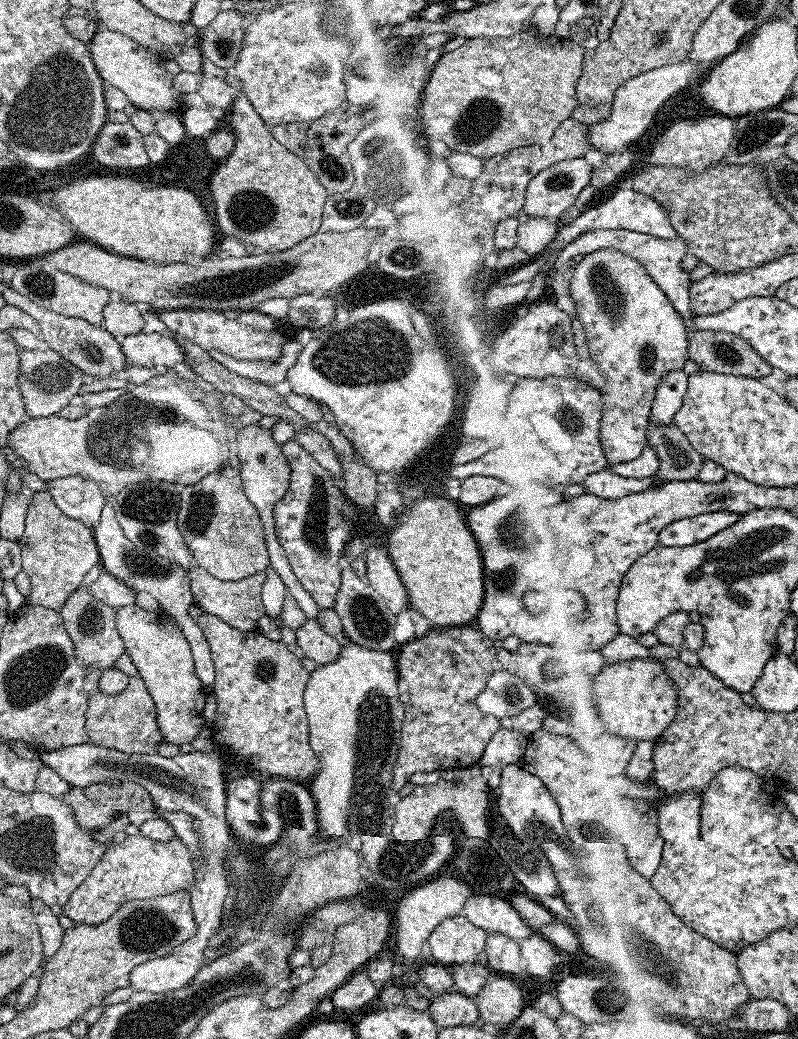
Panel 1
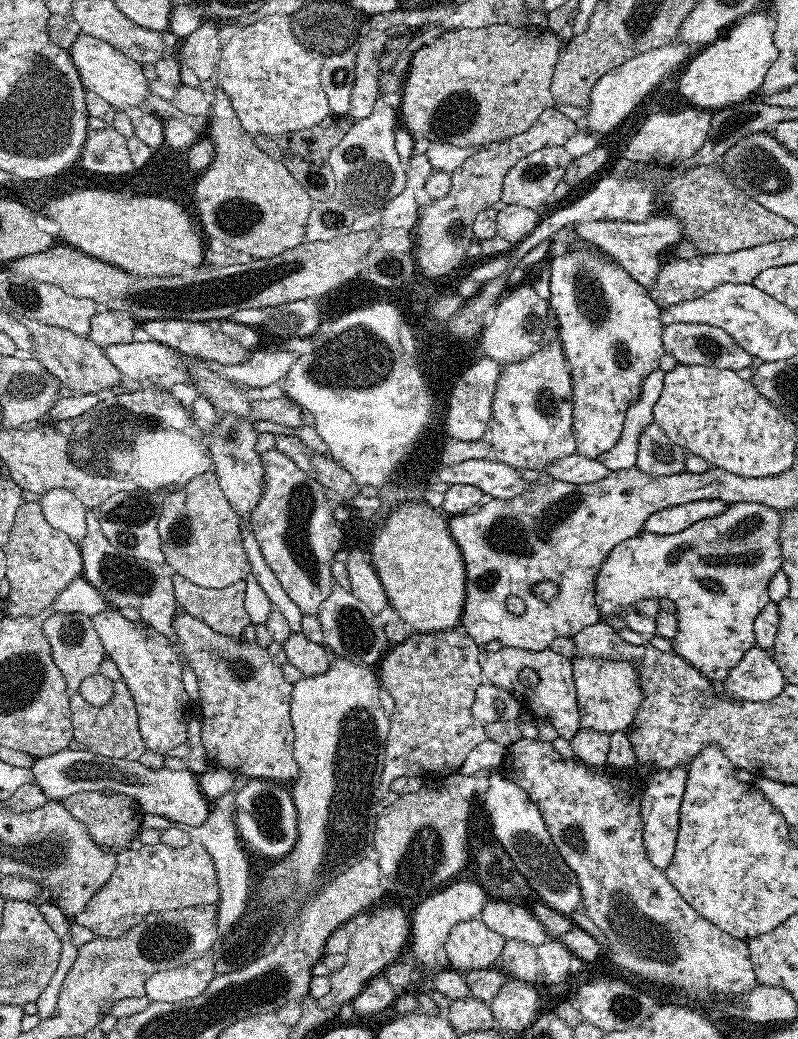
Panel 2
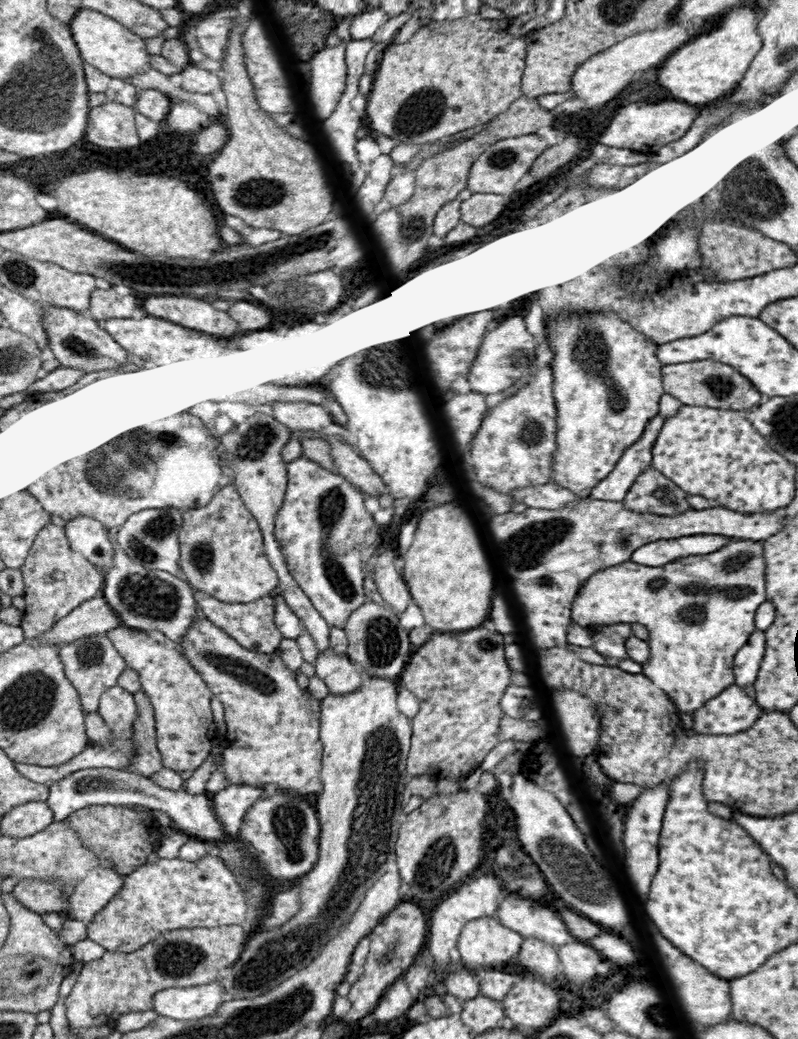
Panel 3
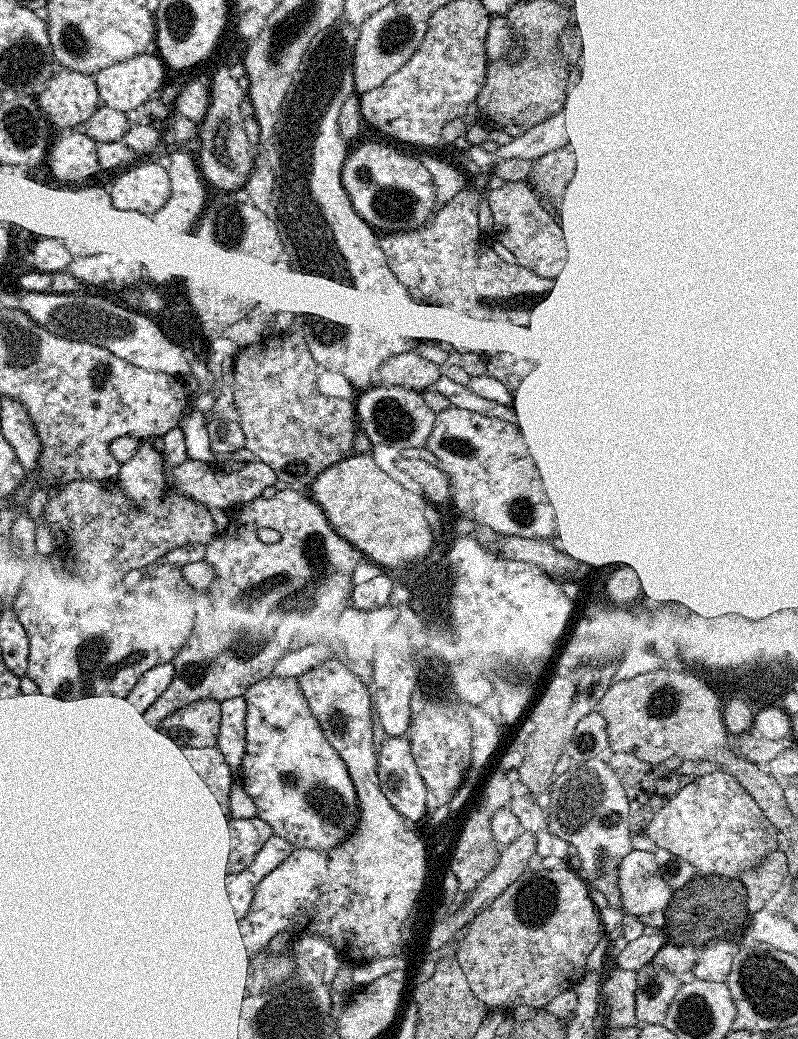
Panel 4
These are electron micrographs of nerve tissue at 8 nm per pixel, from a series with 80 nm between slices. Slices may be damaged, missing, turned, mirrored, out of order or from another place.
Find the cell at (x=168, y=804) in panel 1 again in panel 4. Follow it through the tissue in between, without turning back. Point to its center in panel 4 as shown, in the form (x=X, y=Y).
(x=550, y=135)

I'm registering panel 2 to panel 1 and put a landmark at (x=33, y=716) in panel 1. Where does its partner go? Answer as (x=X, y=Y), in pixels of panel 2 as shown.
(x=18, y=724)

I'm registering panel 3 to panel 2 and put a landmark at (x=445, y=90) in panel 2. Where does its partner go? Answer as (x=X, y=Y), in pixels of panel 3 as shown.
(x=414, y=84)

